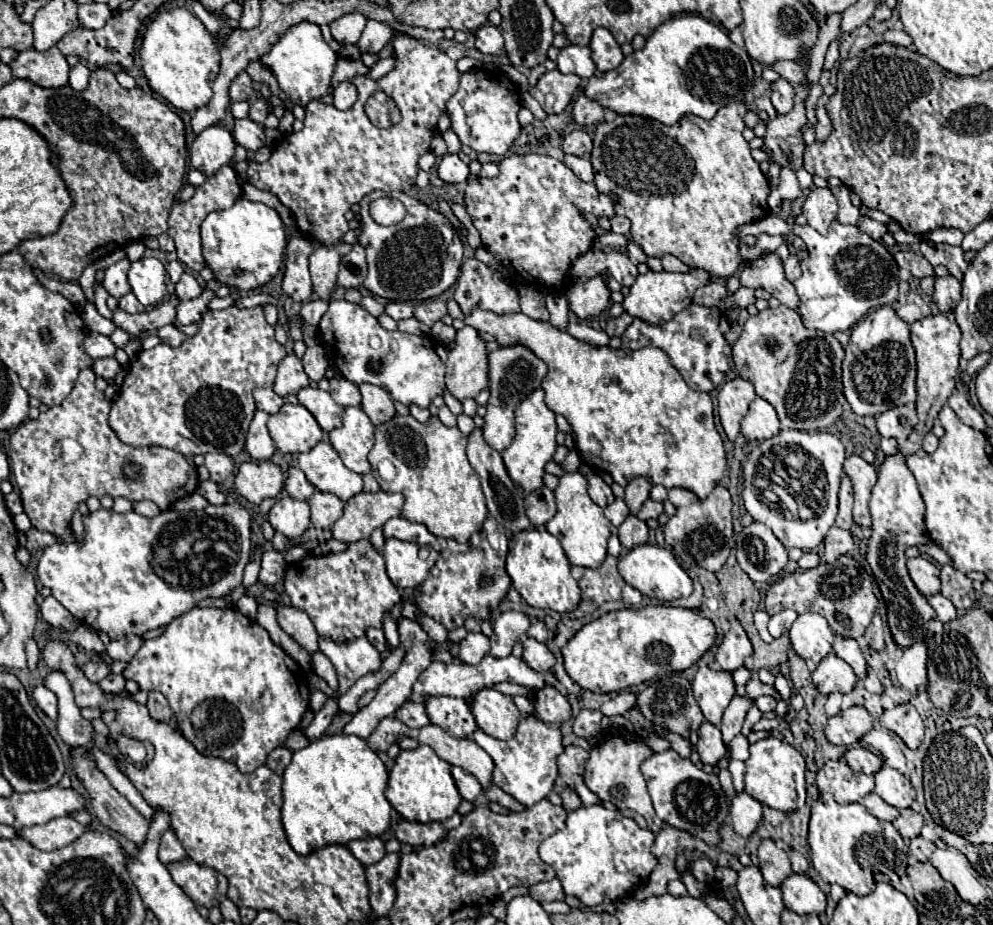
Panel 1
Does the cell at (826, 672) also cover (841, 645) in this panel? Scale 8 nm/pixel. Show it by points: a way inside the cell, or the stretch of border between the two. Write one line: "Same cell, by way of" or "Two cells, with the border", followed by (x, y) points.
Two cells, with the border (834, 653), (839, 658), (845, 660), (845, 662), (847, 662), (847, 664), (849, 664), (849, 666), (853, 668), (858, 680)

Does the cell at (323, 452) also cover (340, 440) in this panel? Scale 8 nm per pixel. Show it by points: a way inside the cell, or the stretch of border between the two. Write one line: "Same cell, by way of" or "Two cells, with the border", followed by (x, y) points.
Two cells, with the border (326, 437), (330, 441), (331, 446), (339, 453), (343, 464), (349, 470), (362, 475)

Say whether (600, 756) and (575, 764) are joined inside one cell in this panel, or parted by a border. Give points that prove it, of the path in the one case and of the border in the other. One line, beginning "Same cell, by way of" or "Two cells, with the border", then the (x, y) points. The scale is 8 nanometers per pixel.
Two cells, with the border (590, 751), (583, 780), (585, 786), (593, 794), (596, 794), (599, 800), (602, 800), (602, 804)

